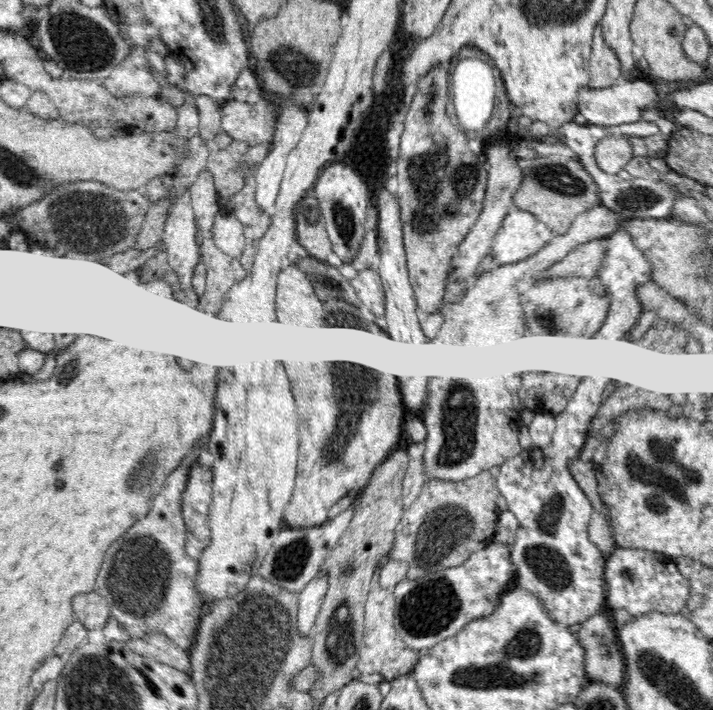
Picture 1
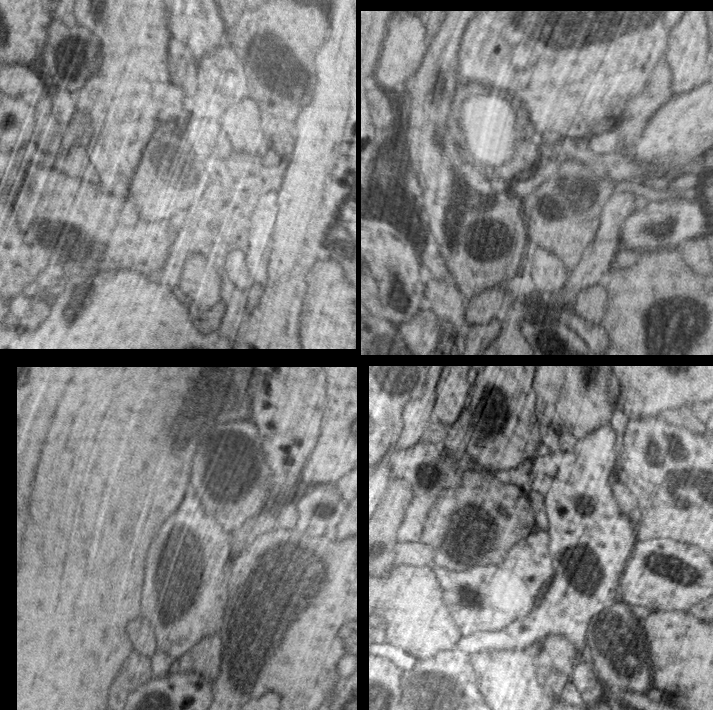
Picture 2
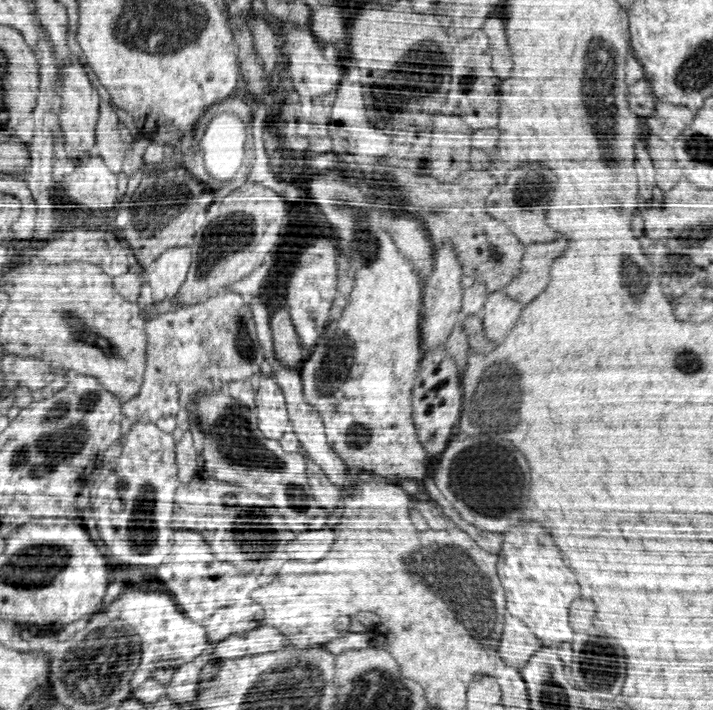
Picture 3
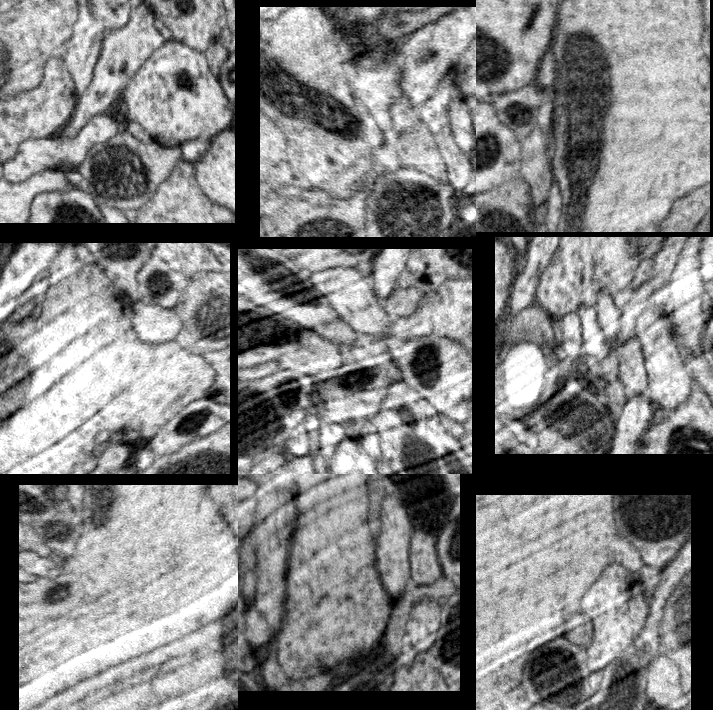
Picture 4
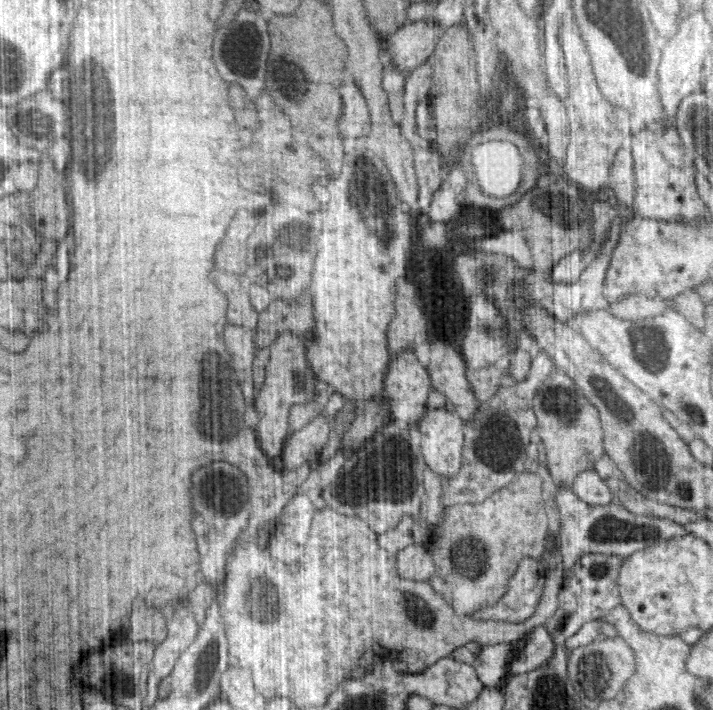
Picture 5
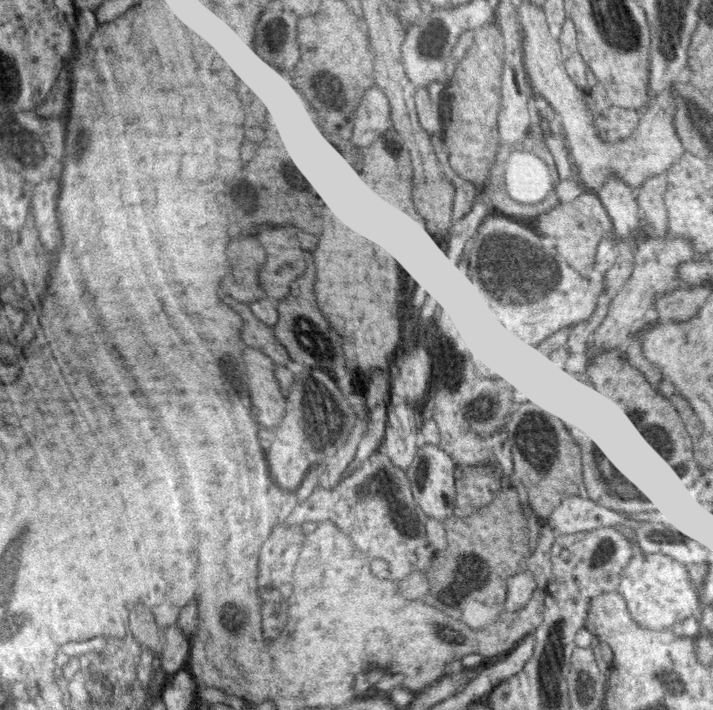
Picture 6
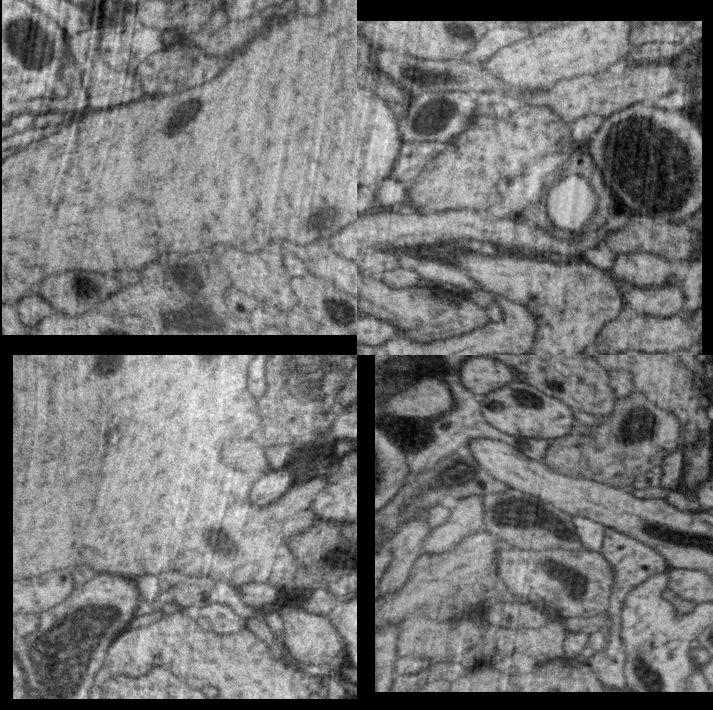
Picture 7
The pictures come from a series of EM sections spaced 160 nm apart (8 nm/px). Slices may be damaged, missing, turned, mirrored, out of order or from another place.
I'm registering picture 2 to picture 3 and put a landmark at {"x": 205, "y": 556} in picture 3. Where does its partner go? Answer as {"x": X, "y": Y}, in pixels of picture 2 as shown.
{"x": 520, "y": 567}

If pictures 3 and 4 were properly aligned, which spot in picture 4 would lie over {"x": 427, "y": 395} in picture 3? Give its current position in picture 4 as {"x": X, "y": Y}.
{"x": 267, "y": 599}

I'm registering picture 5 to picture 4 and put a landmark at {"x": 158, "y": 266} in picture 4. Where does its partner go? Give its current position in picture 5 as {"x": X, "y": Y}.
{"x": 406, "y": 498}

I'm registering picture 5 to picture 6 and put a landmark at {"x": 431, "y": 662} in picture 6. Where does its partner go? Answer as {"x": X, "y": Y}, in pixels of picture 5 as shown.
{"x": 434, "y": 659}

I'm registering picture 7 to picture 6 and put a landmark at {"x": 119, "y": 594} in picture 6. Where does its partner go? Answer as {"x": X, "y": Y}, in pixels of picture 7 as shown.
{"x": 212, "y": 426}

